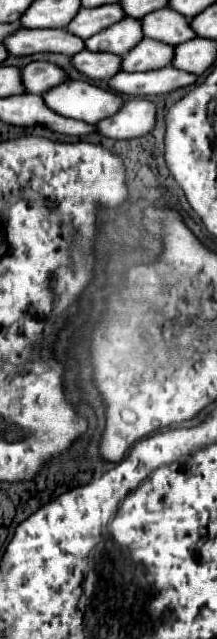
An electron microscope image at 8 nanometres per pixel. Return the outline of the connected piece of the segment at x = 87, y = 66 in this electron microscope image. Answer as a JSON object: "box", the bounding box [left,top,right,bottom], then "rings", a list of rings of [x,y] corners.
{"box":[71,49,121,79],"rings":[[[85,49],[71,59],[73,65],[89,79],[107,79],[121,71],[121,57],[115,53],[93,53]]]}

